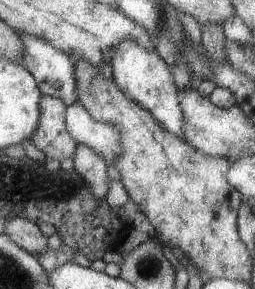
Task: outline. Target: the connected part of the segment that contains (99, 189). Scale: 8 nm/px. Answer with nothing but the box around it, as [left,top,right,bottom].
[73,145,111,200]

